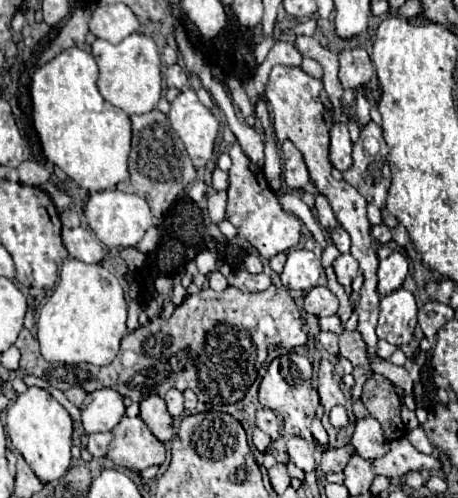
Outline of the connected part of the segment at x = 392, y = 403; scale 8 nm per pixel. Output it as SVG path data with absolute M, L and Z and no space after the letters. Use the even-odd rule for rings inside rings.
M371 375L363 387L363 405L367 407L369 415L375 417L381 427L383 433L387 437L387 441L399 439L401 437L401 399L395 391L395 385L383 377L383 375Z

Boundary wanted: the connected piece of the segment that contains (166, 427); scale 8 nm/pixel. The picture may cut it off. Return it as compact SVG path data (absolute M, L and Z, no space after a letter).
M149 395L141 401L141 419L159 441L165 443L175 437L173 417L169 415L165 401L159 395Z

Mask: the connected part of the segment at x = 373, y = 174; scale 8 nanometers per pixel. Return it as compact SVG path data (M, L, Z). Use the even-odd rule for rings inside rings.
M371 121L367 127L361 129L359 141L353 145L353 165L351 165L351 169L349 169L343 177L345 177L345 181L347 181L349 185L353 185L353 187L365 197L365 201L369 201L369 203L373 203L373 205L377 205L377 207L381 209L383 223L393 229L393 227L397 227L399 221L385 209L385 197L387 197L387 189L389 189L389 181L387 181L387 177L383 175L383 173L389 173L387 153L389 153L389 149L387 149L387 145L385 145L385 141L383 141L381 127Z

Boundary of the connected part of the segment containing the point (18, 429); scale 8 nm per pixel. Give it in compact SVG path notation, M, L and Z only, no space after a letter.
M29 387L7 407L7 423L13 447L25 457L41 481L55 481L67 473L71 463L71 417L65 407L41 387Z

